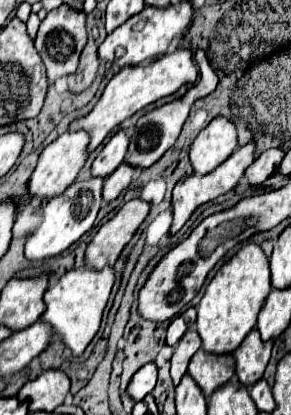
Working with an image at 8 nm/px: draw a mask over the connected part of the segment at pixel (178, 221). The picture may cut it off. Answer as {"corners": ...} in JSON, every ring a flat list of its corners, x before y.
{"corners":[[249,140,245,146,237,148,223,164,219,164,213,172,209,172,209,174,205,174,205,176,191,174,191,176,181,178,181,180,175,184,175,188,173,188,173,224,171,224,171,234,175,234,175,232,189,220,189,216,193,214,193,210,195,210,197,206,201,206,201,204,213,200,213,198,217,198,217,196,221,196,221,194,225,194,225,192,229,192,231,188,237,186,239,178,245,174,245,170,251,166,251,162,253,162,253,158,255,158,255,148,257,148,257,144,255,144,253,140]]}

